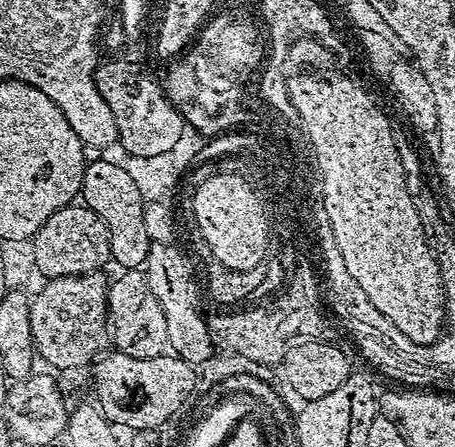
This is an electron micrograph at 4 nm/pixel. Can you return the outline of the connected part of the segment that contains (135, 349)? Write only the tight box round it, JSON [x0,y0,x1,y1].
[109,268,169,359]

